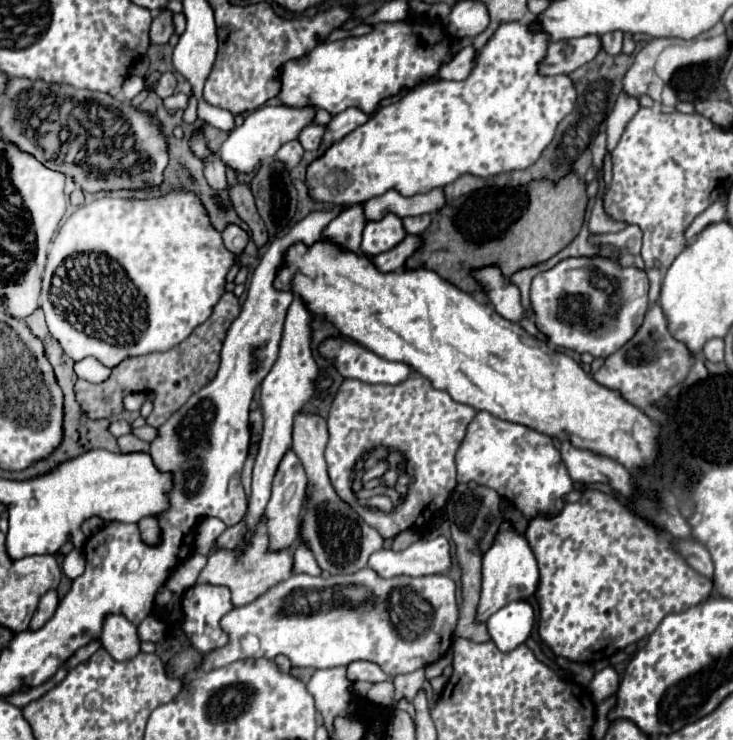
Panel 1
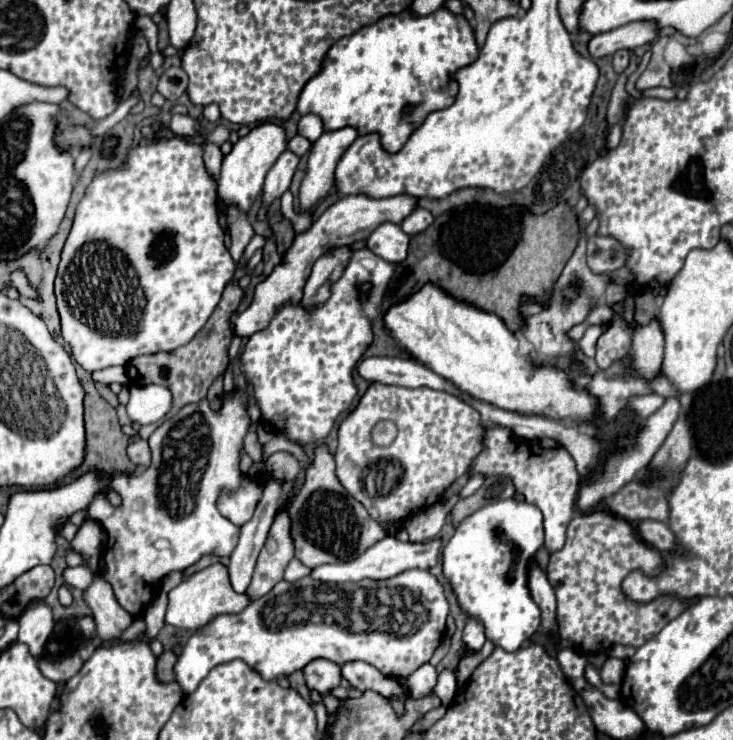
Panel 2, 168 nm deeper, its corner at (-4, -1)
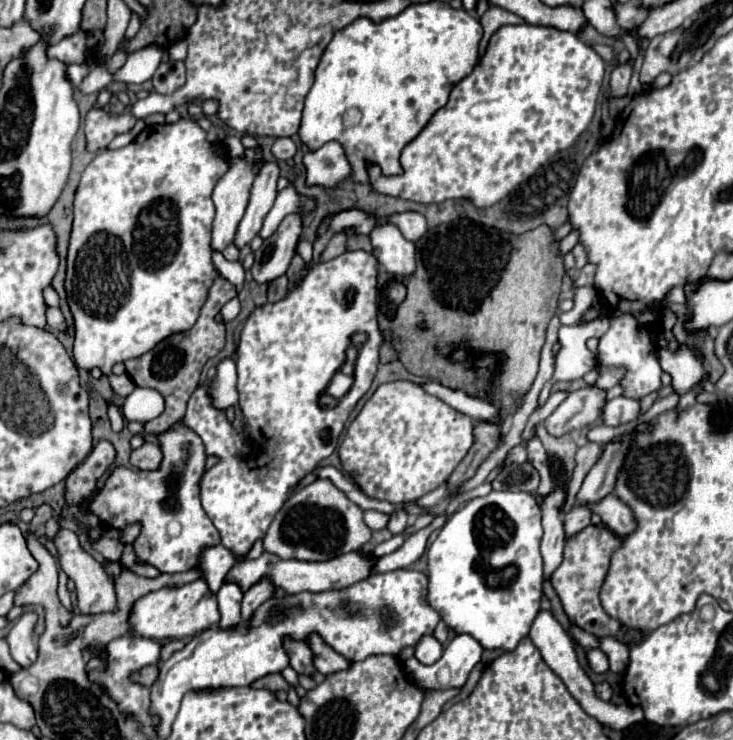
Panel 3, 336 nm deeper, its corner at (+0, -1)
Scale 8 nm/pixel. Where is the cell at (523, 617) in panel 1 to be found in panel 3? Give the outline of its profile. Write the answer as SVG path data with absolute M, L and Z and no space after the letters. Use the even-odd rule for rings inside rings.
M490 492L484 498L472 498L464 508L456 510L446 524L442 526L438 538L432 542L430 550L428 550L428 602L432 608L436 608L436 612L440 614L440 618L456 632L456 634L470 634L474 636L482 648L488 650L514 650L522 638L528 636L530 626L540 610L540 598L542 598L542 554L540 554L540 538L542 538L542 524L540 524L540 506L534 500L532 494L528 492Z

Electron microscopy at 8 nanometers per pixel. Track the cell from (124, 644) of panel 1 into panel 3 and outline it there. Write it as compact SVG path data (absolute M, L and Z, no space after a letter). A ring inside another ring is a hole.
M60 530L60 534L54 538L58 546L58 558L62 570L74 580L76 584L76 596L78 596L78 608L82 614L104 614L104 612L116 612L116 592L114 582L106 576L100 562L96 562L88 552L82 550L78 536L72 530Z

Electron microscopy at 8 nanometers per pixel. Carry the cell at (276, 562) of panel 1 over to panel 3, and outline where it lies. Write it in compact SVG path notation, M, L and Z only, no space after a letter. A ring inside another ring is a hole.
M198 578L184 586L166 586L146 594L134 604L130 626L134 634L142 638L190 638L198 632L216 626L220 622L220 610L216 594L208 588L208 582Z

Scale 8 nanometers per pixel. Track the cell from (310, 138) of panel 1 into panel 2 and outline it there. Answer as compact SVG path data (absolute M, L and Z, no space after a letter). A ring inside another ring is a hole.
M300 134L294 136L294 138L288 142L288 150L294 152L296 156L304 156L304 154L310 150L310 146L312 146L312 144L310 144L304 136L300 136Z

